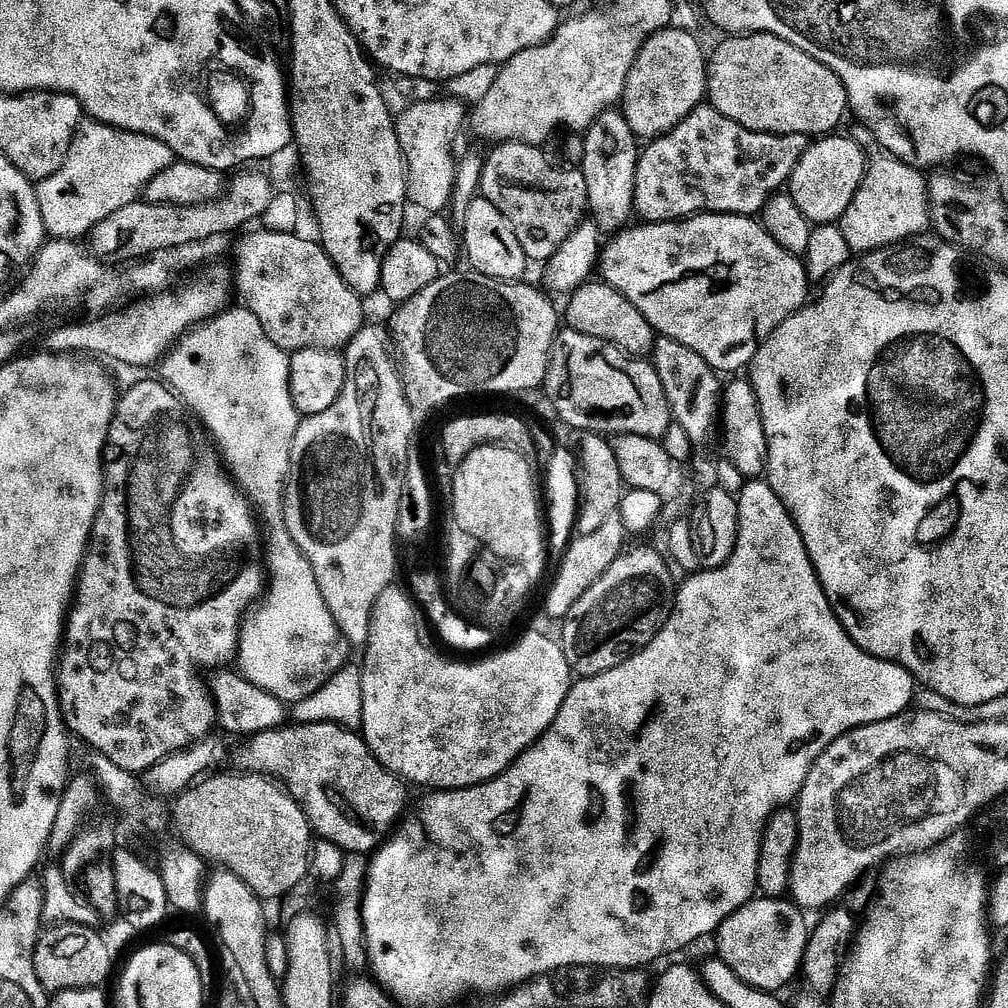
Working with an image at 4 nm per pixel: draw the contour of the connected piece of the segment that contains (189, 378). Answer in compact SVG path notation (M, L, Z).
M243 306L232 308L229 312L224 312L221 316L213 315L211 318L204 320L188 329L175 344L172 345L170 351L163 357L162 363L159 365L159 379L168 386L179 397L180 403L189 413L192 412L208 427L210 435L216 439L216 444L220 447L220 452L224 455L223 463L228 463L227 471L230 473L231 479L238 485L239 491L250 501L251 507L264 519L262 528L268 531L268 576L272 581L267 581L266 591L263 593L262 599L256 607L243 617L240 625L240 642L238 645L238 660L240 656L240 665L238 671L245 680L249 680L254 686L261 688L263 692L269 692L274 698L278 698L285 706L293 706L299 703L300 700L306 699L310 695L314 695L340 668L349 663L348 651L350 645L344 636L338 630L338 626L334 622L334 618L330 614L330 610L326 606L326 602L322 598L322 590L318 590L318 578L314 578L314 570L310 566L310 562L302 554L302 550L294 542L294 538L290 538L290 530L284 521L284 496L286 493L286 485L288 483L288 471L290 470L290 454L292 453L292 443L294 442L294 434L298 430L302 419L300 411L294 406L294 398L290 394L290 356L289 353L282 351L278 346L274 346L274 342L270 342L270 338L266 334L266 330L262 330L262 322L258 322L258 318L254 318L254 314L249 312Z

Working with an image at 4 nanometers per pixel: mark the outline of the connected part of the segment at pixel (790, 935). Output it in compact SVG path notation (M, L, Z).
M753 898L748 903L743 904L734 914L730 914L730 918L726 918L722 923L718 931L715 933L714 941L720 947L718 952L719 959L726 962L726 966L730 966L730 970L734 970L734 974L738 974L738 978L742 978L742 982L746 982L750 986L760 988L763 992L771 992L773 994L779 993L779 988L784 988L791 982L795 976L799 977L802 972L802 965L804 963L804 955L806 954L806 946L808 945L808 938L810 935L810 924L804 921L805 913L801 909L797 908L795 904L789 902L784 898Z

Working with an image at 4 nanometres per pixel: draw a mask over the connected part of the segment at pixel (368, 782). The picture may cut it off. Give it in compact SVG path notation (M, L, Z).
M293 723L292 728L288 727L279 726L271 732L259 732L251 737L248 764L252 768L249 769L283 785L288 795L296 799L300 809L306 814L313 833L319 839L328 840L345 854L375 853L393 835L392 827L401 823L400 815L408 808L409 785L383 768L376 761L376 755L369 750L363 735L355 731L348 731L336 724Z

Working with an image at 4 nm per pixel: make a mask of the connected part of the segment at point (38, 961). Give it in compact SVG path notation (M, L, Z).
M58 924L41 931L32 961L40 985L49 993L72 992L75 988L100 988L112 972L112 952L101 933L81 924Z

